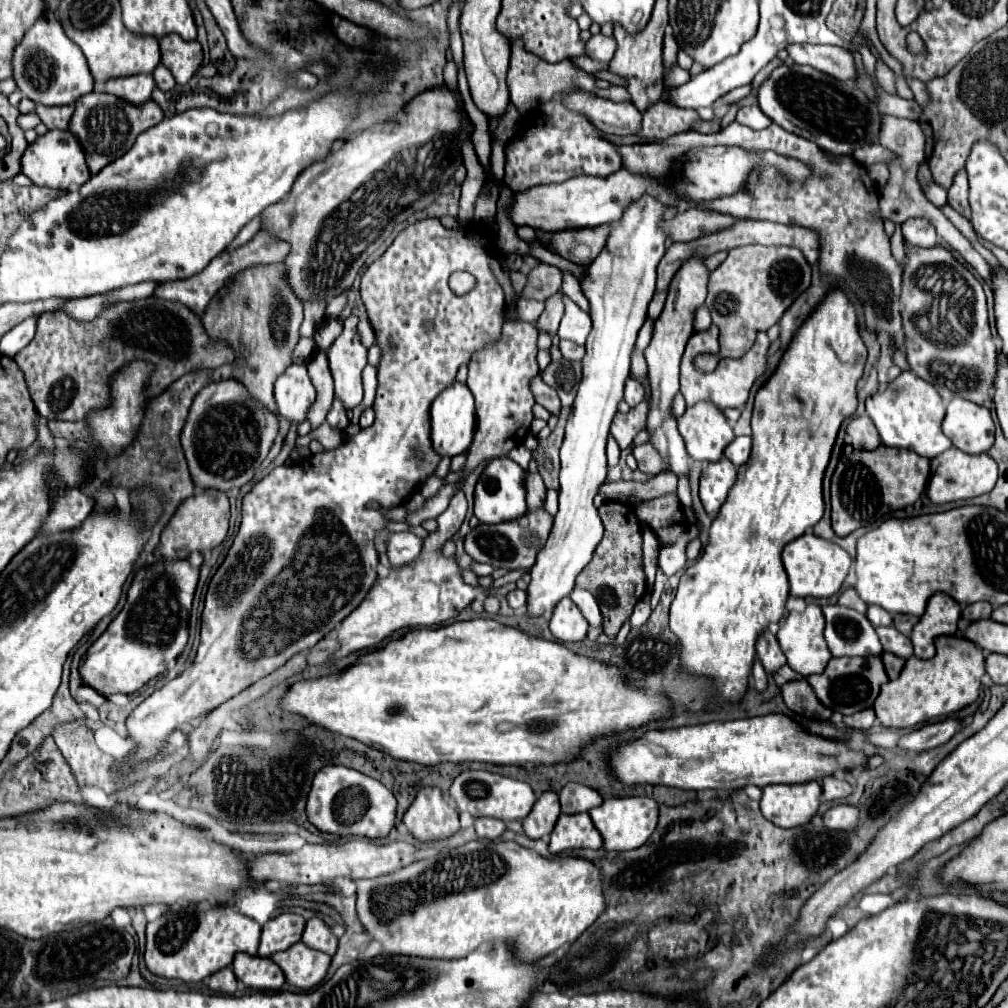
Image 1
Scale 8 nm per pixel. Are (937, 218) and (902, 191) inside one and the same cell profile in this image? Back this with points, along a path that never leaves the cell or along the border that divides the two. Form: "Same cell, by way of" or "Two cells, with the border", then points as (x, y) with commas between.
Same cell, by way of (913, 210)

